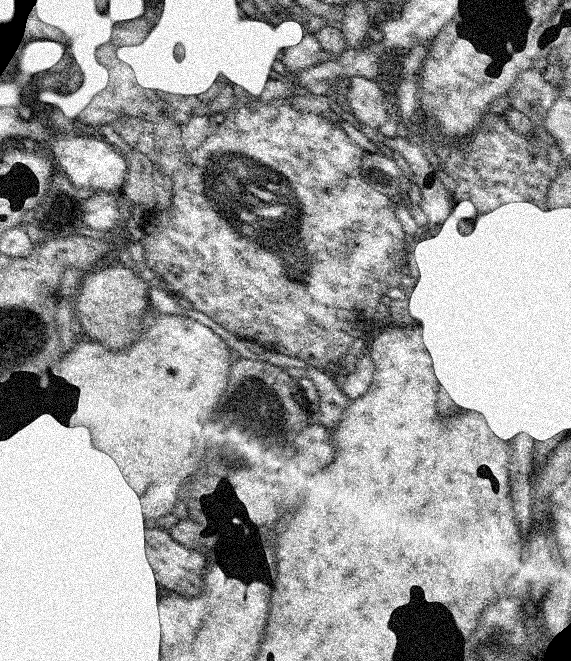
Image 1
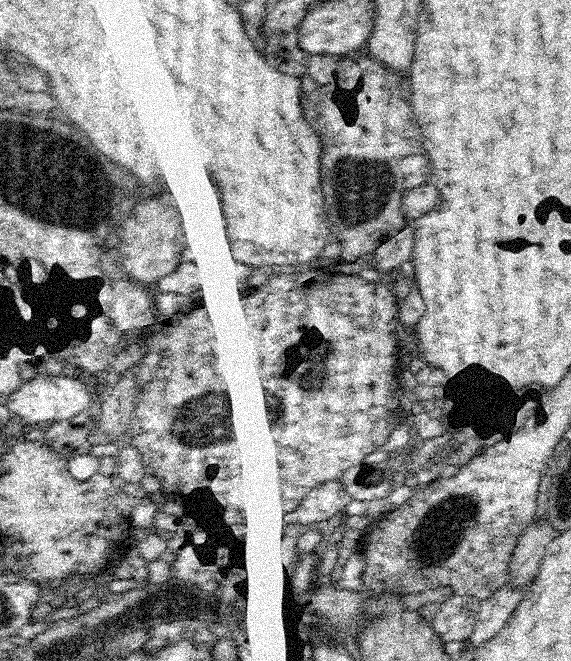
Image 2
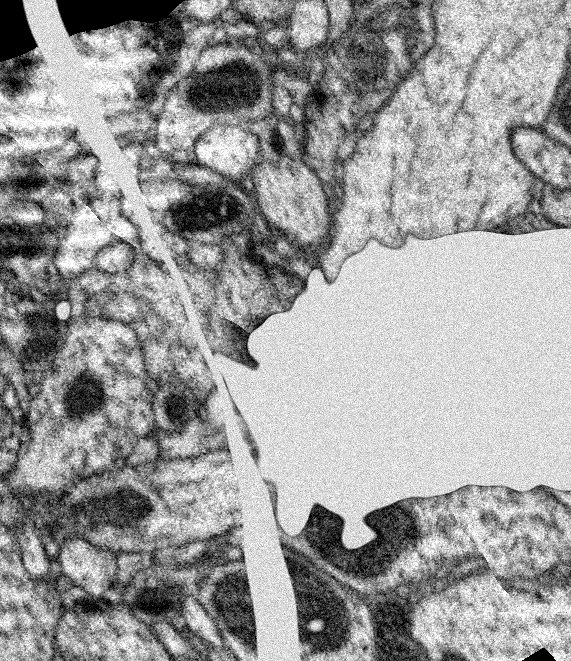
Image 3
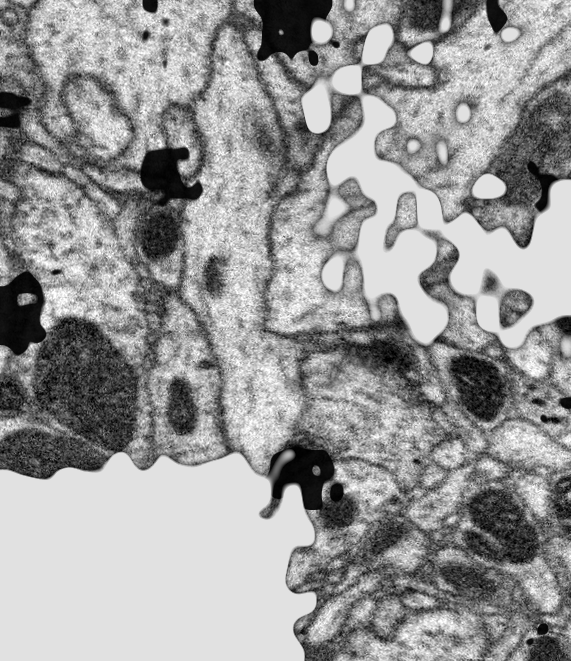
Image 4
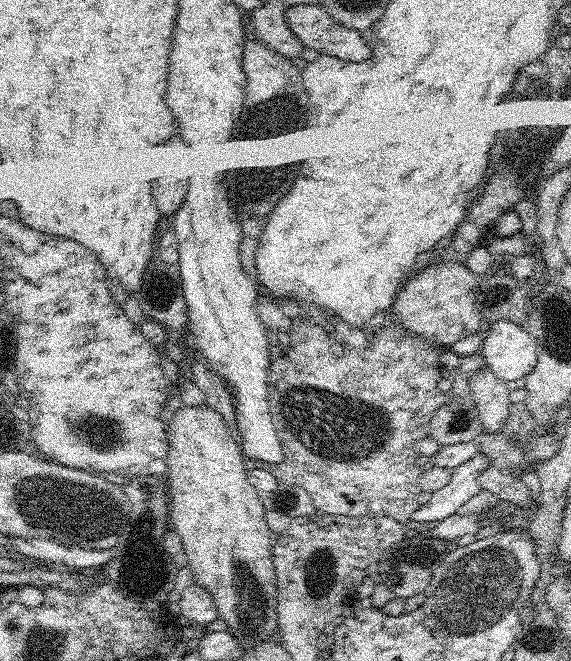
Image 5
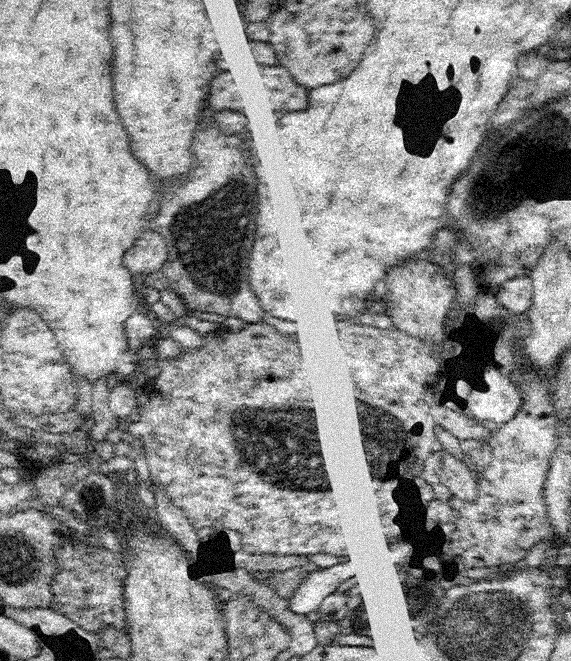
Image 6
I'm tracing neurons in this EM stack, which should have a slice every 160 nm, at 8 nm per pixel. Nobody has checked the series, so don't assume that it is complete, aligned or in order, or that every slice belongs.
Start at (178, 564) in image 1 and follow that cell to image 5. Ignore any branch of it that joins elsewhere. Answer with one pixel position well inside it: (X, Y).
(315, 26)

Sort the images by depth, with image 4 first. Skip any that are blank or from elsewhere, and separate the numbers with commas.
4, 3, 5, 6, 1, 2

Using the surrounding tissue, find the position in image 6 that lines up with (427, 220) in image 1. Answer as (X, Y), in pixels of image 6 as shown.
(144, 519)

